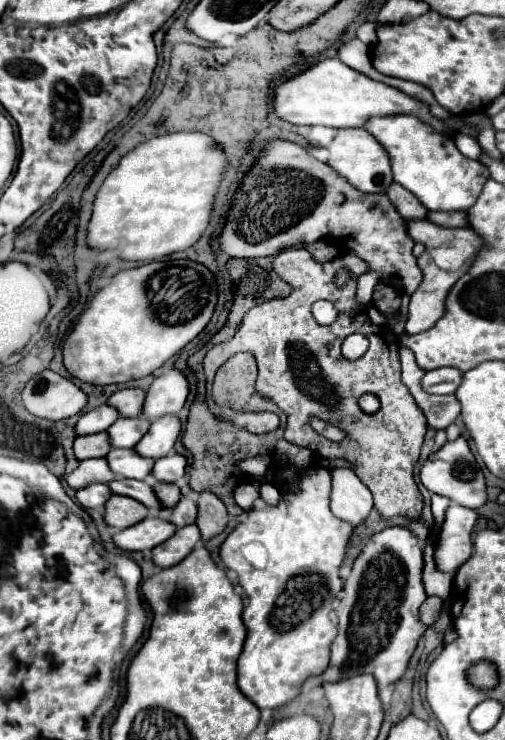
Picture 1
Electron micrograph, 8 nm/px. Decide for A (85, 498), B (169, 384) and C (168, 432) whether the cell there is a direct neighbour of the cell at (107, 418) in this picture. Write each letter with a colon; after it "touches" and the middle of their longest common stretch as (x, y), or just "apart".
A: apart
B: apart
C: apart

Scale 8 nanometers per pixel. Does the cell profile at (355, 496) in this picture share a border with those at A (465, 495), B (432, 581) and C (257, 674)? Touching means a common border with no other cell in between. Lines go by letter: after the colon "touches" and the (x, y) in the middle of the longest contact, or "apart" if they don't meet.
A: apart
B: apart
C: touches (330, 503)

